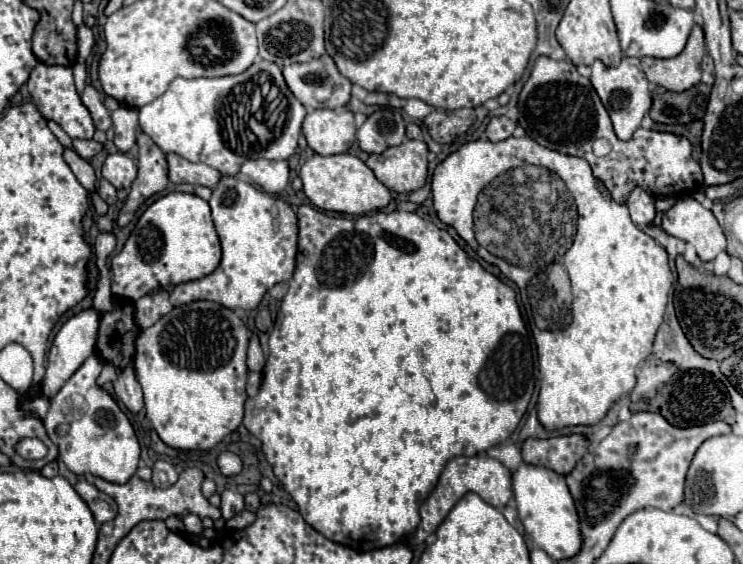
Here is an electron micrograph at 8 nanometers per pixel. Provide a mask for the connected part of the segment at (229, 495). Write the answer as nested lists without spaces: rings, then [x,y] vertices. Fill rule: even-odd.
[[[225,489],[221,493],[221,513],[223,513],[223,519],[231,519],[243,507],[245,507],[245,503],[243,503],[243,495],[241,493],[235,493],[235,491],[229,491],[229,489]]]

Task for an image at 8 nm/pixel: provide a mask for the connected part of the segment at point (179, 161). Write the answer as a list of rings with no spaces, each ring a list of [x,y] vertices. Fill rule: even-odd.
[[[173,153],[167,155],[167,163],[169,163],[171,183],[191,183],[191,185],[203,185],[203,187],[213,189],[221,179],[217,169],[207,167],[205,163],[191,163]]]

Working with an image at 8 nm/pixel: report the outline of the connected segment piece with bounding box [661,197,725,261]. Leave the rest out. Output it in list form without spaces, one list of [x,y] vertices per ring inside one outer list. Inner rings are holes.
[[[693,197],[679,199],[665,215],[661,229],[669,235],[691,243],[701,261],[713,261],[717,253],[725,251],[725,233],[715,215]]]

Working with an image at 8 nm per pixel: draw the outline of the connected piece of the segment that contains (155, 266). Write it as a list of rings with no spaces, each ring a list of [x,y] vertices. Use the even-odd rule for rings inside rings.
[[[167,193],[139,217],[123,251],[111,259],[113,295],[141,299],[153,291],[197,281],[221,263],[221,243],[211,219],[209,203],[191,193]]]

